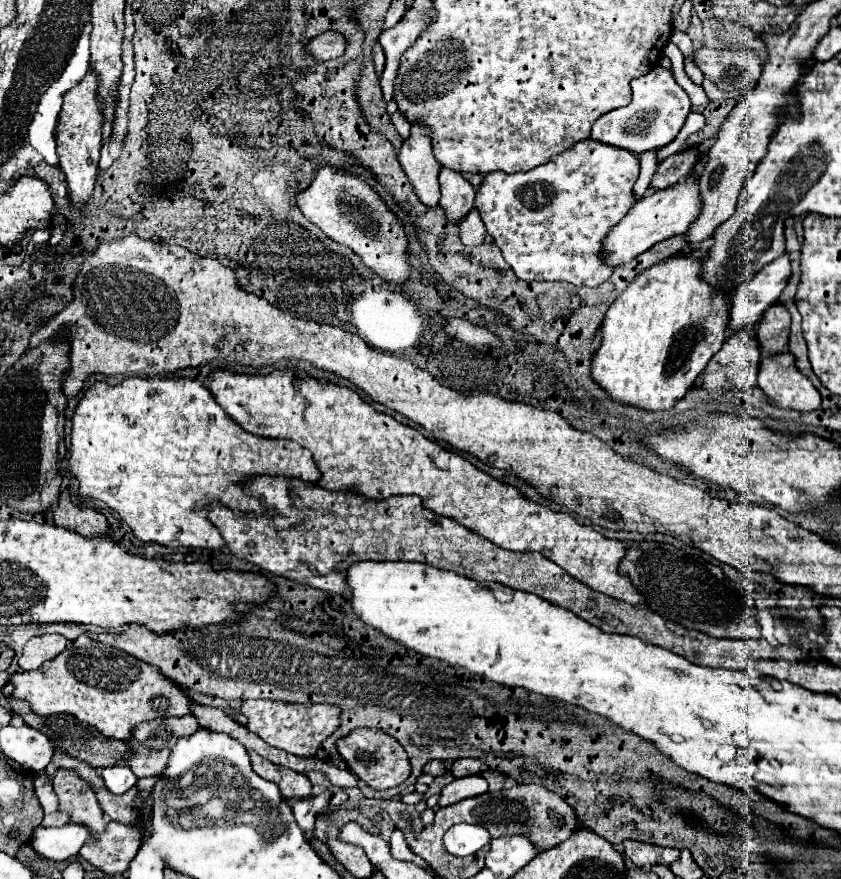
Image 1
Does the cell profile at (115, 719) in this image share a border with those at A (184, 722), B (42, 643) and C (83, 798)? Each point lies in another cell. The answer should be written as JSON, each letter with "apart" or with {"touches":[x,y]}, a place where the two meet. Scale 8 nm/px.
{"A":{"touches":[155,719]},"B":{"touches":[47,660]},"C":"apart"}

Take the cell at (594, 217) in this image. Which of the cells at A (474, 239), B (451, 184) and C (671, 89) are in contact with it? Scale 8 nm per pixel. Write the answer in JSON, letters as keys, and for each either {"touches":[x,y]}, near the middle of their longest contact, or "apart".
{"A":{"touches":[481,218]},"B":{"touches":[474,198]},"C":{"touches":[614,145]}}

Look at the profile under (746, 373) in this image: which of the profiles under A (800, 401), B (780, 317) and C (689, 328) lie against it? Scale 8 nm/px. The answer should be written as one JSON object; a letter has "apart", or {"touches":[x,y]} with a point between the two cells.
{"A":{"touches":[758,370]},"B":{"touches":[758,342]},"C":{"touches":[711,358]}}

